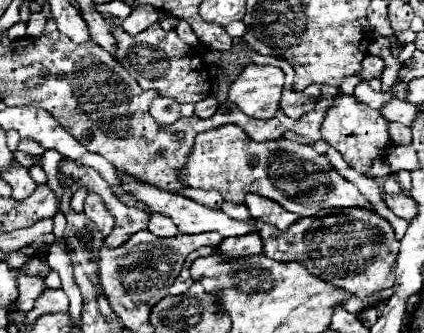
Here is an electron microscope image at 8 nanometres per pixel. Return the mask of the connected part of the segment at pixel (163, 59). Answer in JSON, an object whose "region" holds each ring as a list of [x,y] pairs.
{"region":[[[111,23],[109,29],[117,39],[115,59],[143,89],[157,89],[159,95],[171,97],[179,103],[197,103],[211,95],[211,83],[205,63],[201,61],[201,57],[193,57],[193,47],[183,43],[175,31],[165,31],[159,23],[151,25],[139,35],[129,35],[121,25],[115,23]]]}

